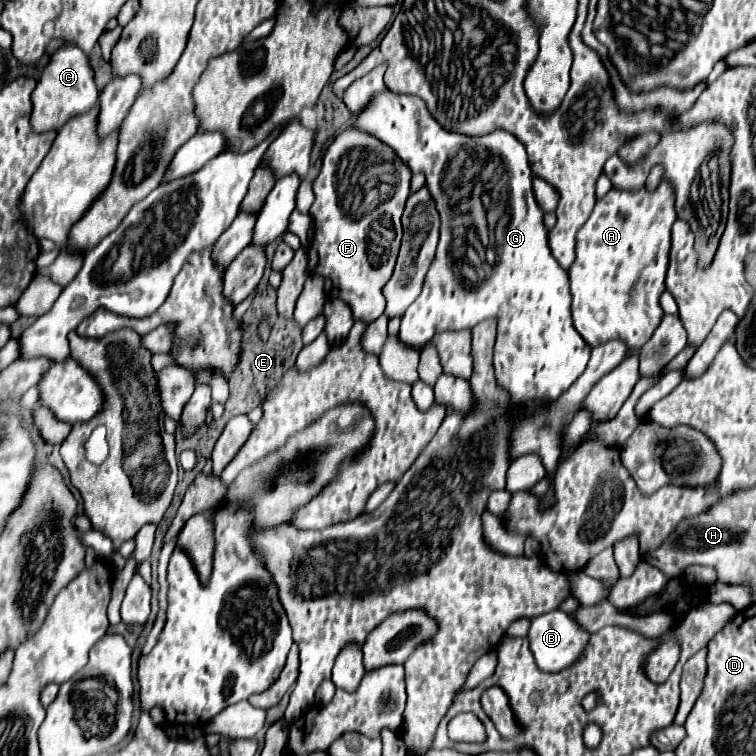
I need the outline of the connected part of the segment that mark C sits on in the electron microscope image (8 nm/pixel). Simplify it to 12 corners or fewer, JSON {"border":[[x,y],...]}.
{"border":[[52,52],[32,92],[32,128],[60,130],[98,102],[90,58]]}

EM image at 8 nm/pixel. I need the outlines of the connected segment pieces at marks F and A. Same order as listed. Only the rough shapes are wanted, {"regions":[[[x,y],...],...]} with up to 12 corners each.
{"regions":[[[338,134],[314,182],[309,271],[354,320],[386,308],[410,170]],[[612,188],[578,230],[572,322],[638,350],[660,296],[674,188]]]}

